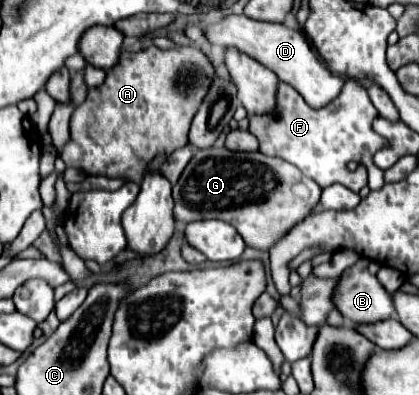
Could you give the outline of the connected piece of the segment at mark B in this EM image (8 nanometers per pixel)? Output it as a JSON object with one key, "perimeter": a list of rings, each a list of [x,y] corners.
{"perimeter":[[[361,257],[339,277],[339,289],[335,289],[335,309],[349,323],[375,323],[395,317],[391,295],[369,273],[367,265],[369,261]]]}

